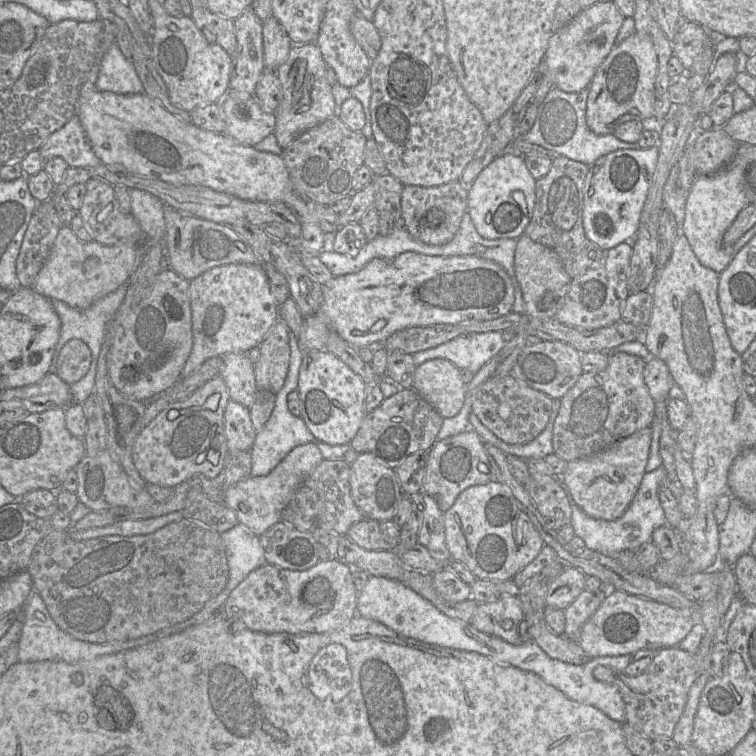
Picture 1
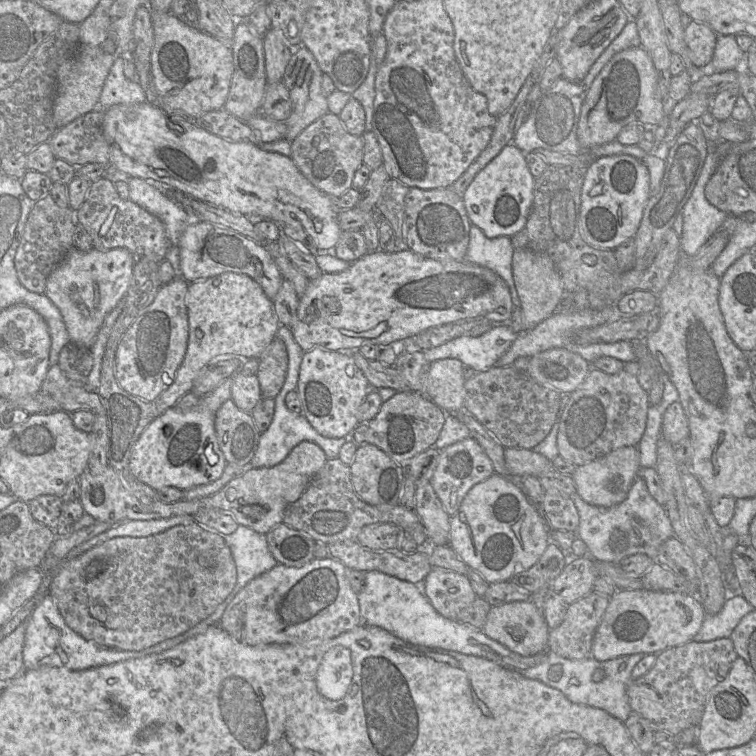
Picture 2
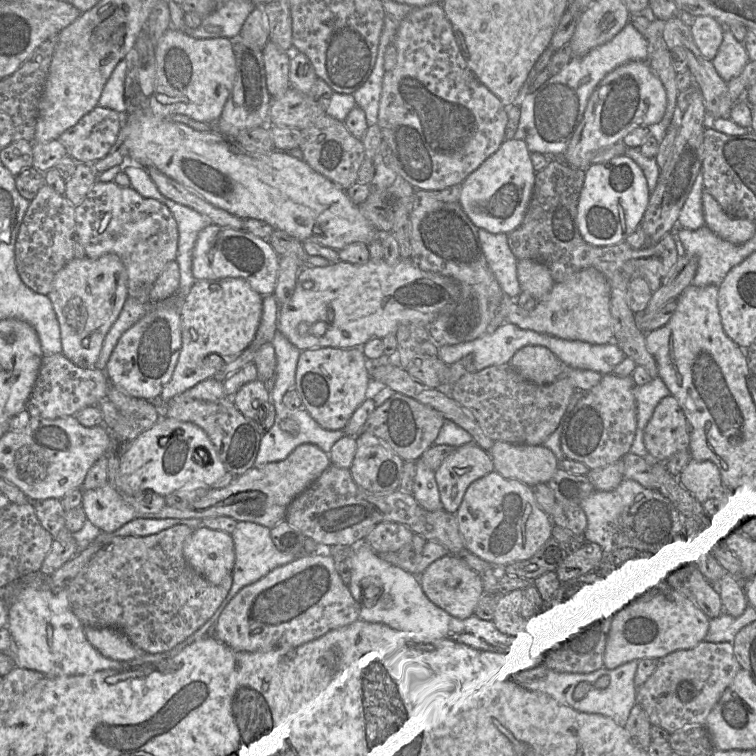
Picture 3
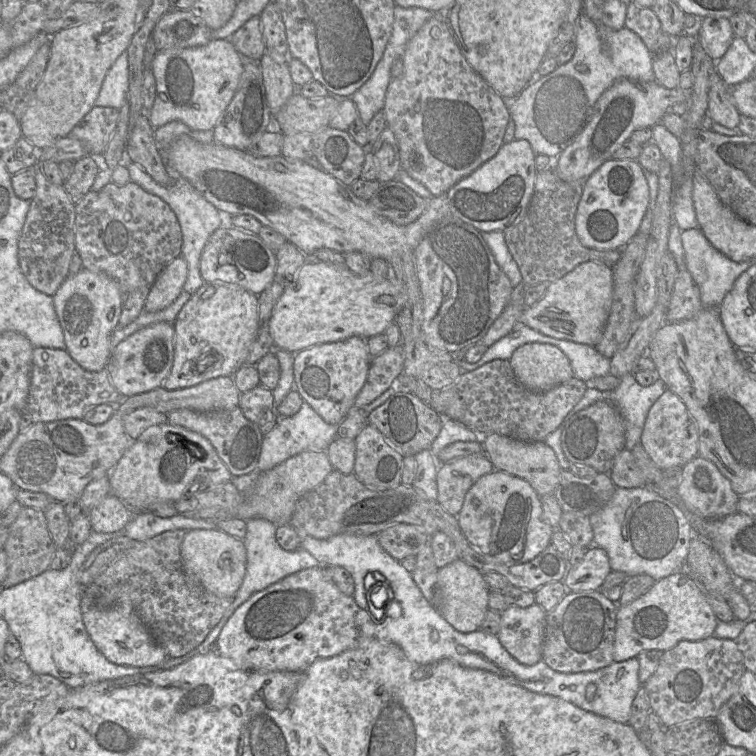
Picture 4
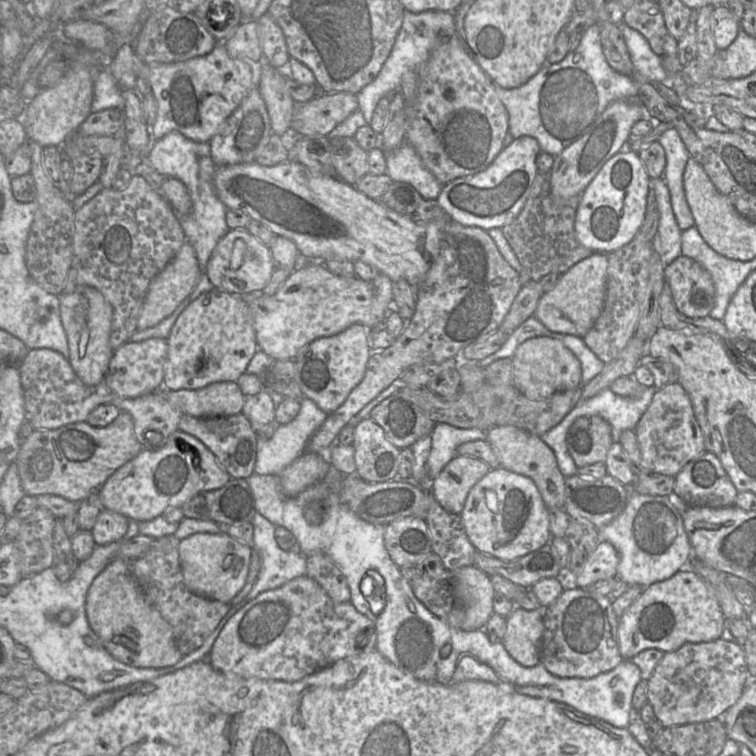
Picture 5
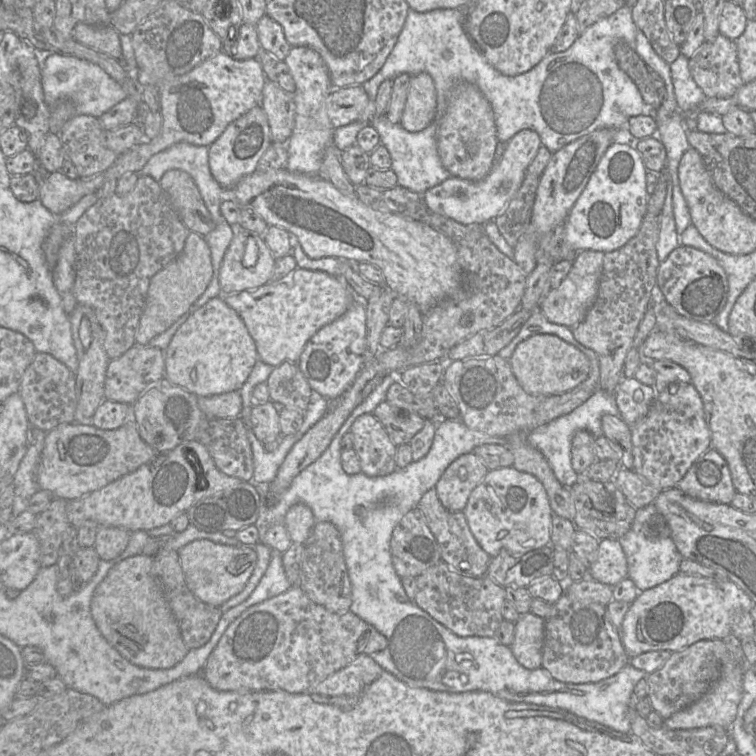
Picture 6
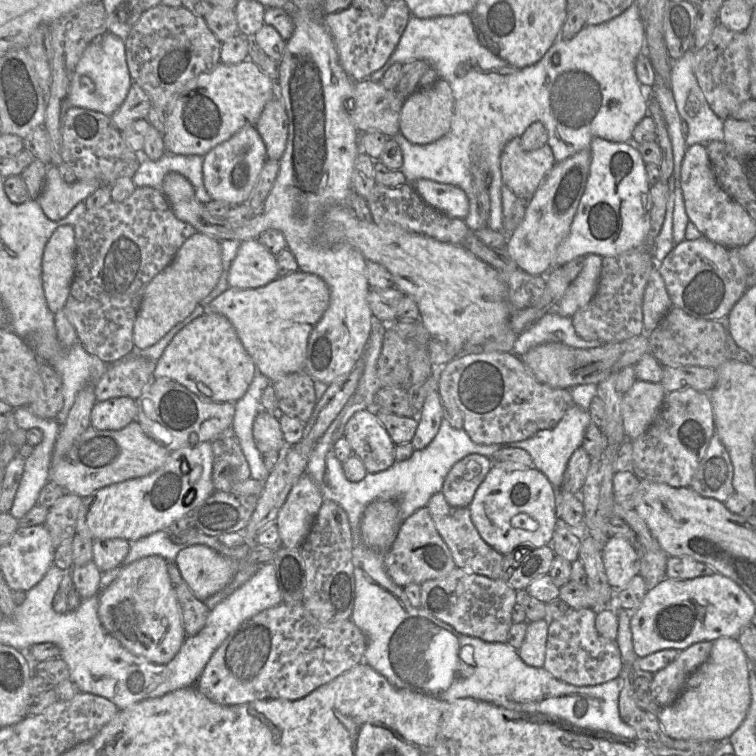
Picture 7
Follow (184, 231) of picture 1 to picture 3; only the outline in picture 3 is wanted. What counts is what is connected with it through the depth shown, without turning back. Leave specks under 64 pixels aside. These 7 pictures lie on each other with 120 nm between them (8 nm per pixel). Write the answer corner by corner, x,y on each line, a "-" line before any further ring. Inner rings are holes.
210,224
196,239
192,254
192,273
198,280
242,278
262,296
274,293
278,280
280,256
267,239
255,236
245,229
233,229

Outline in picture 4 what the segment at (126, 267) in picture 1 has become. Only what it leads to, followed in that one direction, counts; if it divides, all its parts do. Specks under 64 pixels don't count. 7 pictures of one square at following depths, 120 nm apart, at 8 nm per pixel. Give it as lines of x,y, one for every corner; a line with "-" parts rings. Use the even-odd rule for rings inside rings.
82,268
77,274
68,275
53,295
53,302
68,354
87,371
106,369
112,353
110,340
121,315
121,293
117,282
104,273

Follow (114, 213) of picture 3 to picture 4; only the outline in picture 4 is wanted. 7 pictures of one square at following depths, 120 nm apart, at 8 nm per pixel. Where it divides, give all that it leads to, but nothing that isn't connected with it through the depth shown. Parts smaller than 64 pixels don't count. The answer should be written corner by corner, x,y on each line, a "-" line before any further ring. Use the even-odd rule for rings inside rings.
110,181
99,191
90,190
75,208
75,250
81,257
82,267
104,273
117,282
121,293
118,327
125,327
144,311
147,296
159,274
181,256
183,239
178,219
164,200
132,181
125,185

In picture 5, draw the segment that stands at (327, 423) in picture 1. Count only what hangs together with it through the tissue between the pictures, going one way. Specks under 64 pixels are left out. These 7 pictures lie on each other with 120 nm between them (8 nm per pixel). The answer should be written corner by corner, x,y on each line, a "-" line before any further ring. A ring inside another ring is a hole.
353,324
336,335
320,337
310,342
294,358
296,379
304,397
315,402
325,413
334,412
344,403
350,392
361,382
372,352
369,345
369,331
362,324

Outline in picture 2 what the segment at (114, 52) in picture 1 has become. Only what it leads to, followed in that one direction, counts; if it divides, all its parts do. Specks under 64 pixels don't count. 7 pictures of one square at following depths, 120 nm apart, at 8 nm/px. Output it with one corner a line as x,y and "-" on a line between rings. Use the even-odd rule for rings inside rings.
120,56
113,63
105,80
99,107
109,108
115,104
142,103
146,94
139,82
128,79
124,74
124,60

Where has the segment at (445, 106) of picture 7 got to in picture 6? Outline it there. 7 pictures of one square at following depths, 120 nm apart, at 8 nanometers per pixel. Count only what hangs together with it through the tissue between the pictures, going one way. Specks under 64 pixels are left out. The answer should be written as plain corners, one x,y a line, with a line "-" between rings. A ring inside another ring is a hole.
428,73
412,75
406,105
400,121
409,132
418,132
434,122
437,110
437,92

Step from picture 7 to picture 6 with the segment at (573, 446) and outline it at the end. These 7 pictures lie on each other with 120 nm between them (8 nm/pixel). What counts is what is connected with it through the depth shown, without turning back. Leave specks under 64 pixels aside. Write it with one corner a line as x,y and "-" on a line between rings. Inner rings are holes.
597,389
583,404
575,408
572,412
539,426
526,434
527,442
544,455
557,480
563,486
570,488
579,478
579,474
575,472
571,464
571,446
575,433
585,430
595,438
604,435
601,419
605,414
620,416
615,393

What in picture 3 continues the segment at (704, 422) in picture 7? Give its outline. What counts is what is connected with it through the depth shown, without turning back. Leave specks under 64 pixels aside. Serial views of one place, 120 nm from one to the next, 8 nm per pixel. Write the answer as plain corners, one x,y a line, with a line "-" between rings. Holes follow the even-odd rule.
672,395
663,398
644,430
644,445
648,451
648,457
653,462
666,463
677,453
689,452
690,441
690,423
678,400

